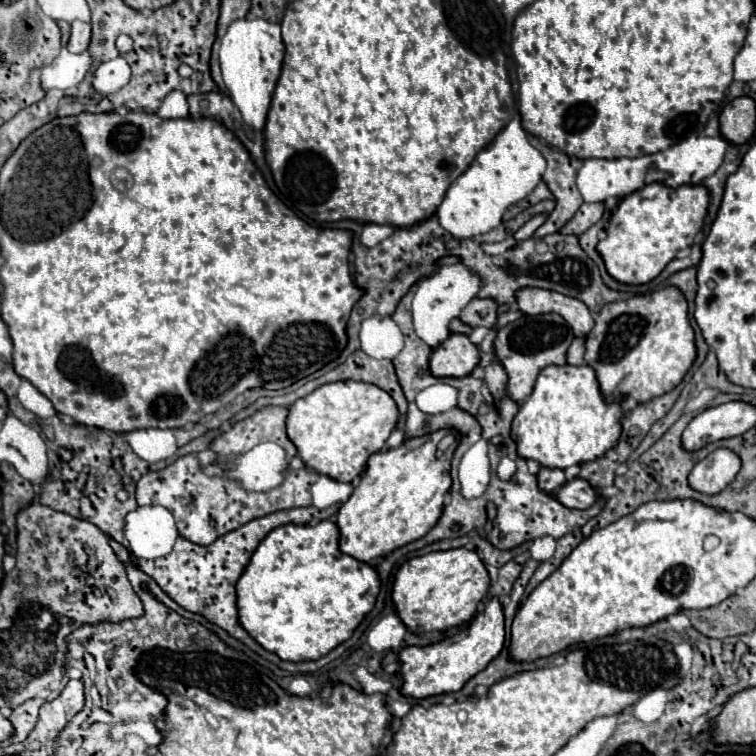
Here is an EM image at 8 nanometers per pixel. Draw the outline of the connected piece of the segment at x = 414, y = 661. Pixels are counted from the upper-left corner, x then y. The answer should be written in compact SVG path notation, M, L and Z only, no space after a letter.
M494 597L486 607L464 625L454 637L448 637L436 645L426 647L406 647L398 655L402 687L400 693L412 699L424 699L432 695L442 695L450 691L460 691L464 683L480 673L502 649L504 645L504 613L500 601Z

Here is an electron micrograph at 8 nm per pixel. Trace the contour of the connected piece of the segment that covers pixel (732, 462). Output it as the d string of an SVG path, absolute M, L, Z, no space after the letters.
M716 449L706 459L698 461L688 477L690 487L700 493L720 493L734 481L740 471L740 459L730 449Z

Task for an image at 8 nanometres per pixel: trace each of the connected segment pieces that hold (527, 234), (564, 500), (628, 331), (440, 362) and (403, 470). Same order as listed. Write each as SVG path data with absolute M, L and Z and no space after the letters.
M546 213L532 217L528 223L524 223L524 227L520 227L520 229L514 233L514 239L518 239L518 241L522 241L522 239L530 239L530 237L536 233L536 229L538 229L546 219L548 219Z
M572 479L554 493L558 503L568 509L588 509L596 501L596 491L584 479Z
M674 287L604 305L594 319L596 325L586 337L584 361L596 371L606 403L622 401L628 395L638 403L660 397L684 379L696 359L686 299Z
M450 335L430 355L430 375L466 377L480 363L478 347L466 335Z
M448 431L408 439L396 449L382 449L368 459L368 465L350 499L340 507L336 525L340 529L340 551L368 563L424 537L442 513L444 495L450 489L450 461L436 457L438 441Z

